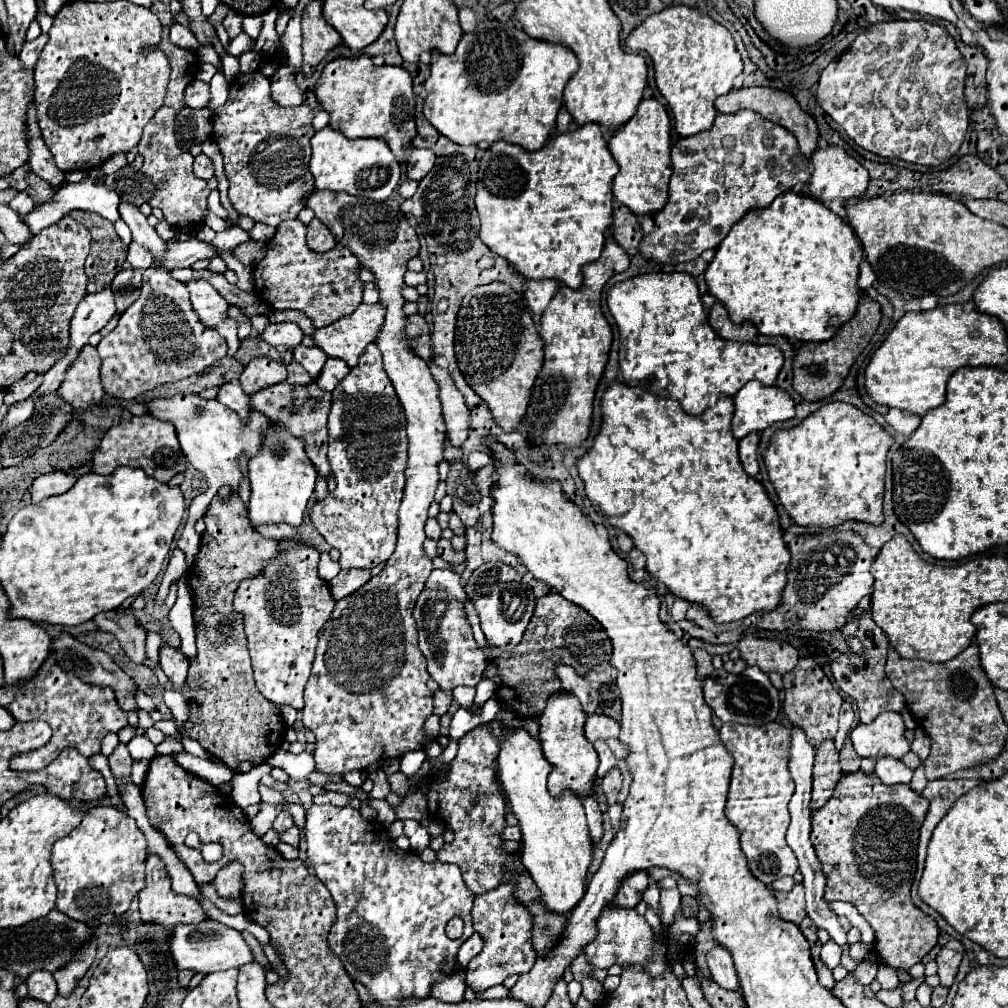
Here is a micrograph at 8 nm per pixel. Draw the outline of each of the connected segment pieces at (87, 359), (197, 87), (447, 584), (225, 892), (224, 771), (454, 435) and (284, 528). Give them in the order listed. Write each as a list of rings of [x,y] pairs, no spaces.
[[[95,346],[85,348],[85,352],[77,356],[77,364],[69,368],[69,376],[65,376],[65,384],[61,384],[59,394],[63,400],[71,402],[75,410],[89,408],[103,398],[105,390],[101,386],[101,358]]]
[[[193,80],[189,84],[189,88],[185,90],[185,102],[189,108],[207,108],[209,100],[211,100],[209,84],[205,84],[201,80]]]
[[[433,570],[425,582],[426,588],[445,590],[449,592],[451,596],[455,596],[457,600],[465,602],[465,590],[461,586],[460,576],[457,576],[455,572],[451,570]]]
[[[229,862],[217,872],[213,886],[217,888],[221,898],[239,898],[243,890],[241,876],[243,876],[243,866],[239,862]]]
[[[185,750],[179,752],[175,756],[175,760],[183,770],[191,772],[193,776],[199,776],[201,780],[205,780],[205,782],[209,782],[213,786],[229,782],[233,778],[233,774],[235,774],[229,766],[225,766],[221,762],[211,762],[211,760],[205,760],[205,758],[197,758],[197,756],[193,756],[193,754],[185,752]]]
[[[435,362],[429,364],[429,368],[431,368],[435,382],[439,384],[439,398],[443,404],[443,418],[447,424],[447,438],[452,446],[461,446],[467,440],[469,430],[471,430],[469,408],[461,392],[455,388],[449,372],[439,368]]]
[[[261,524],[261,526],[255,526],[255,530],[263,536],[269,536],[269,538],[275,538],[275,540],[293,540],[295,538],[295,528],[289,526],[289,524]]]

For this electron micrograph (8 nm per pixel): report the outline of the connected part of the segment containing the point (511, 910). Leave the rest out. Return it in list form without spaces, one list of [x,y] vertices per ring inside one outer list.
[[[501,884],[493,892],[475,896],[475,904],[471,910],[473,928],[483,938],[483,950],[469,962],[465,970],[465,982],[475,992],[483,992],[485,988],[503,984],[503,980],[511,974],[521,974],[535,964],[535,948],[531,938],[533,914],[529,908],[513,896],[513,884]]]

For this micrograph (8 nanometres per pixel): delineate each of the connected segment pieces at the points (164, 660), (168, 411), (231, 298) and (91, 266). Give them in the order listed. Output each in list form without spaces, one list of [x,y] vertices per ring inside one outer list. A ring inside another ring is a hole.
[[[163,644],[159,650],[159,666],[175,686],[181,686],[187,678],[189,658],[179,648]]]
[[[175,394],[173,398],[151,398],[151,400],[145,400],[145,404],[147,404],[147,412],[151,416],[171,422],[175,426],[183,454],[203,474],[203,478],[209,486],[205,492],[201,492],[193,498],[193,502],[189,506],[187,524],[177,542],[177,546],[187,556],[187,568],[193,568],[197,554],[199,554],[199,546],[201,546],[201,536],[195,532],[195,522],[205,514],[209,500],[213,500],[213,496],[217,494],[217,490],[223,484],[231,484],[233,492],[237,492],[239,480],[241,480],[241,470],[237,468],[237,456],[241,456],[241,452],[247,452],[249,458],[253,458],[257,454],[257,448],[261,448],[263,432],[269,424],[269,418],[259,412],[253,412],[253,420],[249,420],[249,428],[245,428],[245,424],[241,424],[237,420],[237,414],[231,408],[225,408],[219,400],[205,400],[197,394],[187,394],[187,396]]]
[[[185,268],[185,270],[175,270],[177,272],[177,280],[181,282],[189,282],[189,280],[207,280],[209,284],[213,284],[213,288],[233,306],[241,308],[249,318],[255,314],[267,314],[269,308],[259,300],[257,294],[245,292],[235,284],[229,284],[225,280],[223,274],[211,272],[211,270],[193,270],[193,268]]]
[[[73,212],[73,218],[91,230],[91,254],[85,262],[85,272],[89,276],[89,292],[99,292],[111,284],[111,278],[121,270],[127,248],[121,244],[113,222],[93,214],[93,212]]]

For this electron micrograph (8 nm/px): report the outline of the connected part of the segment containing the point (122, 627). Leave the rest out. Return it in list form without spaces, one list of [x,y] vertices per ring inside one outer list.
[[[109,610],[109,612],[99,612],[93,622],[105,630],[117,636],[121,648],[125,654],[135,662],[135,664],[145,664],[147,654],[145,654],[145,636],[147,630],[141,626],[141,622],[125,612]]]

